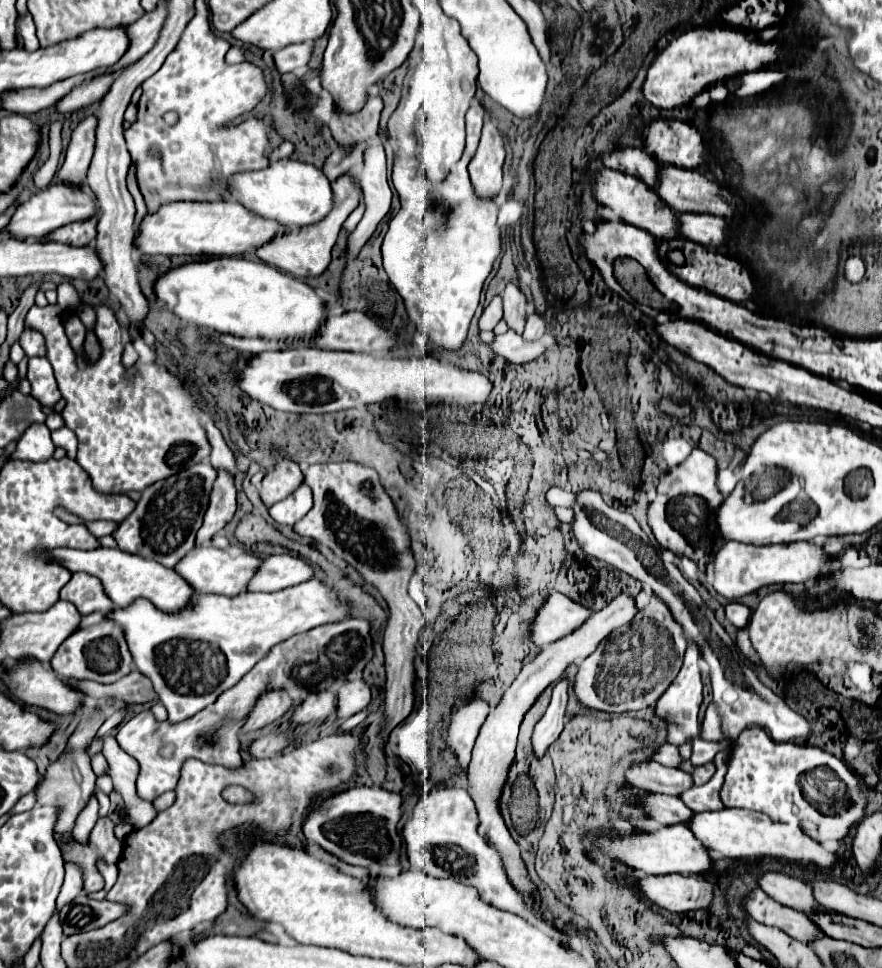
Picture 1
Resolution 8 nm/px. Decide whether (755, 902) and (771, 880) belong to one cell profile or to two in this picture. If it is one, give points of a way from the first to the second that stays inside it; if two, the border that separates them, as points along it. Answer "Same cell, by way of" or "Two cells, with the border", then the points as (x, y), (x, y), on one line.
Two cells, with the border (758, 887), (766, 895), (772, 897), (774, 901), (807, 914)

